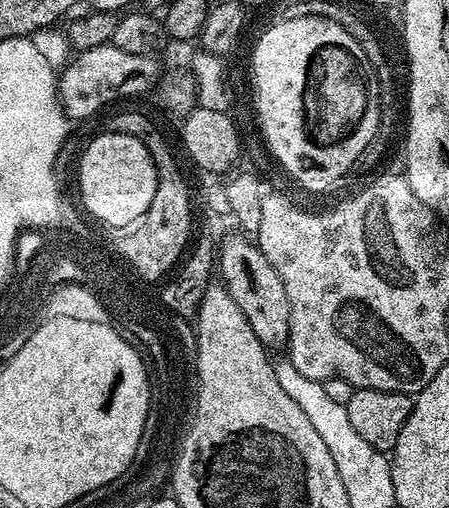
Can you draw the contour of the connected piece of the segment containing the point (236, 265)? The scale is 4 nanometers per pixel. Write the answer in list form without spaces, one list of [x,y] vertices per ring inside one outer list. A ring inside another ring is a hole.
[[[240,231],[227,234],[222,241],[220,238],[215,265],[219,277],[221,273],[220,280],[235,299],[239,311],[247,315],[247,323],[251,323],[251,331],[255,331],[259,343],[269,351],[284,350],[288,346],[291,331],[291,307],[277,272],[267,263],[256,244]]]

